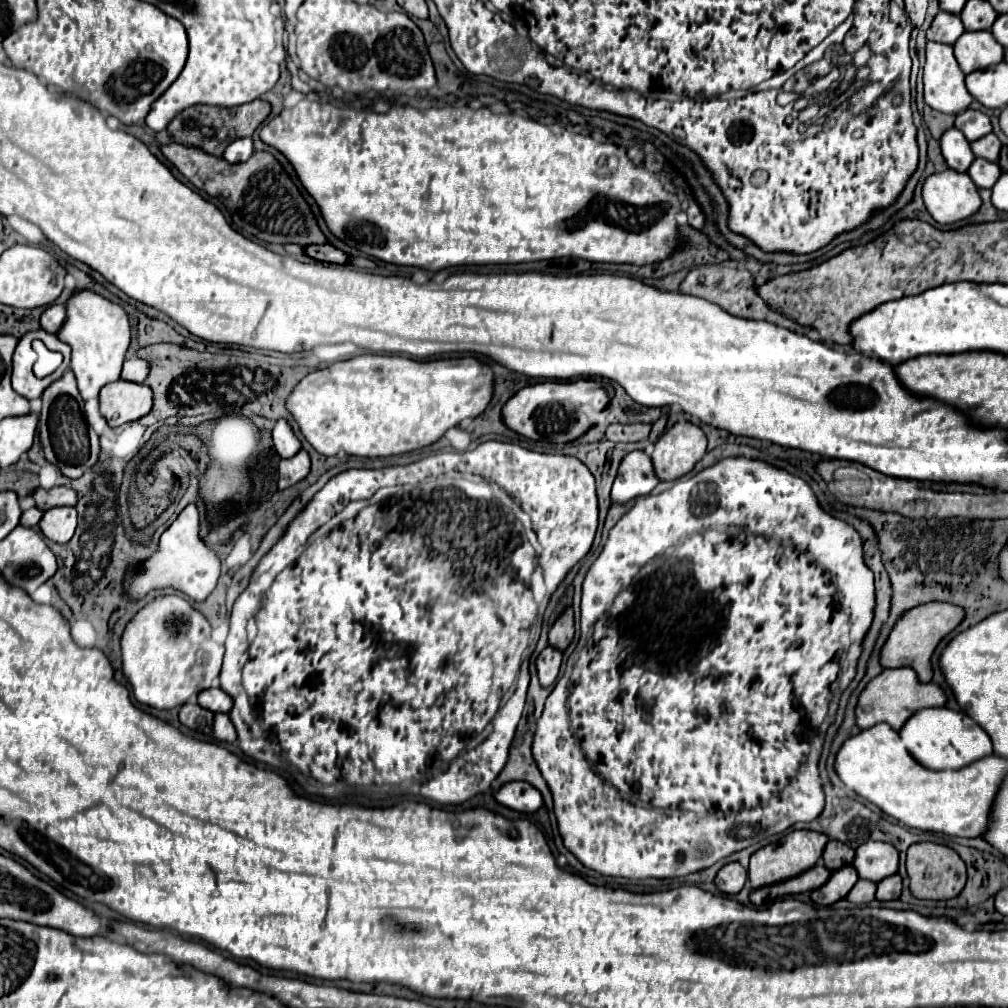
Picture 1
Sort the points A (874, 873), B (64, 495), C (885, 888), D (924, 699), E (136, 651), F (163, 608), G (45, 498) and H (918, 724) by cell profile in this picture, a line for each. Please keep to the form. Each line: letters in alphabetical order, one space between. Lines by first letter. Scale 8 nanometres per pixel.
A
B G
C
D
E F
H

